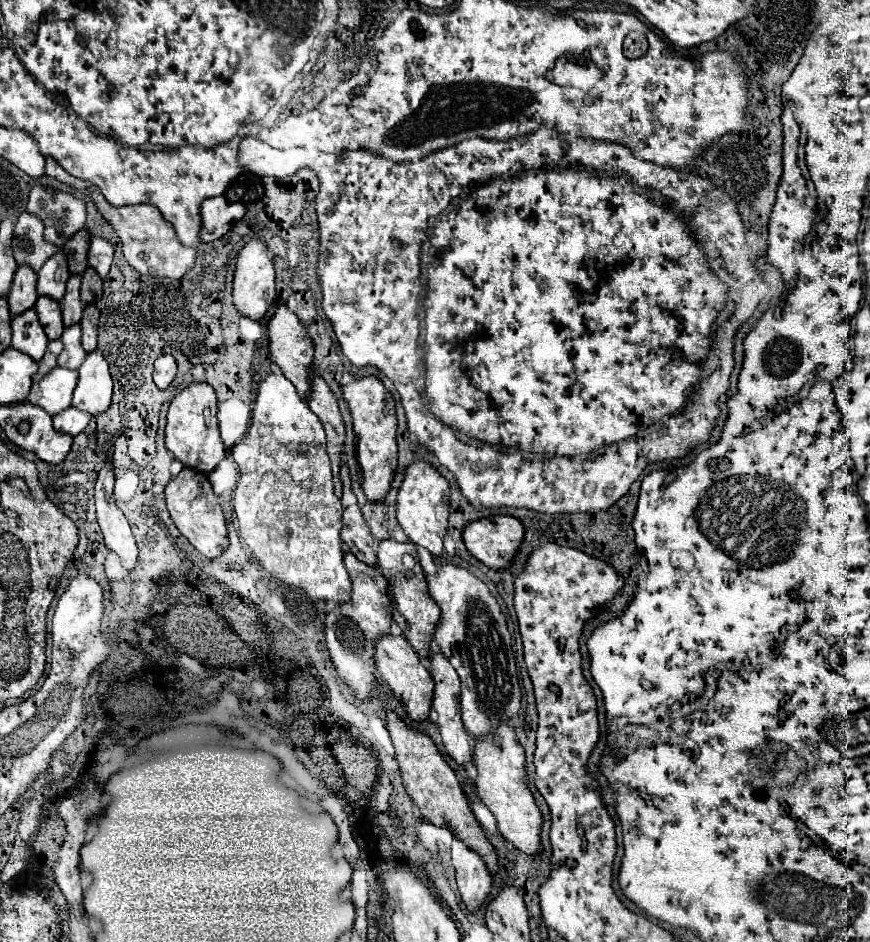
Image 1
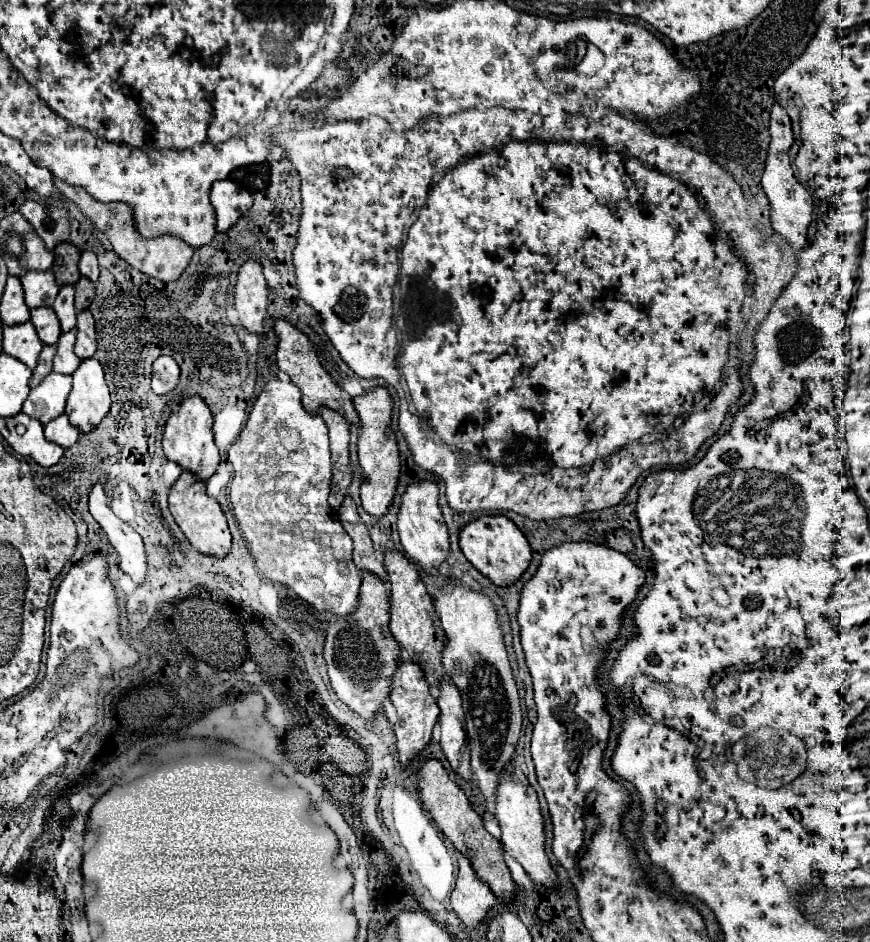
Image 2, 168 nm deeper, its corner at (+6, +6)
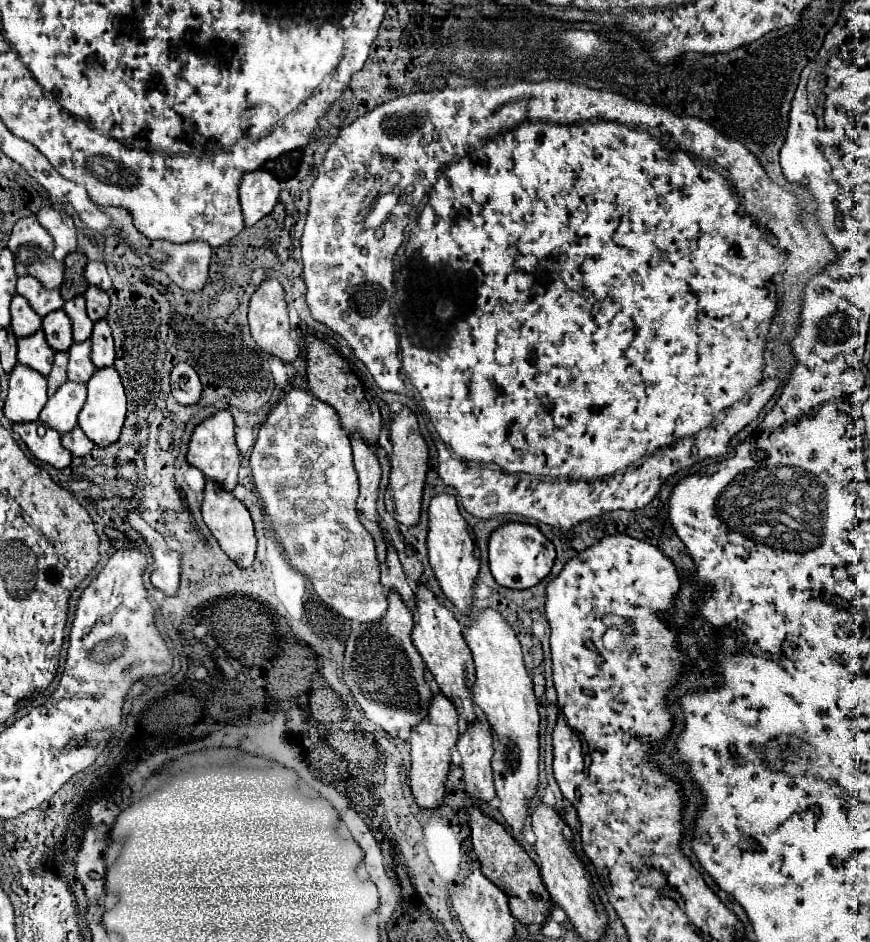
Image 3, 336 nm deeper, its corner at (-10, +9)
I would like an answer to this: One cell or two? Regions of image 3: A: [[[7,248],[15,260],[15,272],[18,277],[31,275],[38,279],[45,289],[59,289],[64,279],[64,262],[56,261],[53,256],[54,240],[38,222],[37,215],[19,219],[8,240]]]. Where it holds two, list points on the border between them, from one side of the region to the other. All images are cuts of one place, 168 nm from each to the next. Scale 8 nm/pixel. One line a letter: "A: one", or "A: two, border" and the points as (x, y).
A: one

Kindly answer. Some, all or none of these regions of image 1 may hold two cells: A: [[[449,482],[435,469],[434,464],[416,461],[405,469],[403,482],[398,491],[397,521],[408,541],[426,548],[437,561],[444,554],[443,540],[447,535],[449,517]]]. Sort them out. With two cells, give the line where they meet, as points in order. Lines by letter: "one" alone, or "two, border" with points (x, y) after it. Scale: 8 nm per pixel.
A: one

